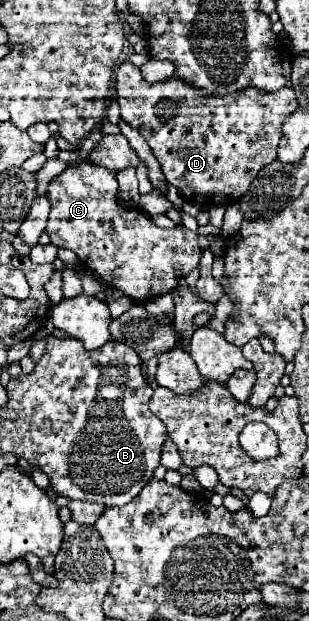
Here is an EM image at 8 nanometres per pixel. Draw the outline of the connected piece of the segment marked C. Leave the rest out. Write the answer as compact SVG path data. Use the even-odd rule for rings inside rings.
M89 162L69 166L49 184L47 196L51 202L51 214L47 220L47 234L51 238L51 244L73 250L77 258L107 286L121 290L137 302L145 302L153 296L171 292L177 286L179 276L185 276L189 270L199 266L201 250L197 244L197 234L187 230L185 226L157 228L139 208L123 208L117 200L117 178L107 168L93 166Z

